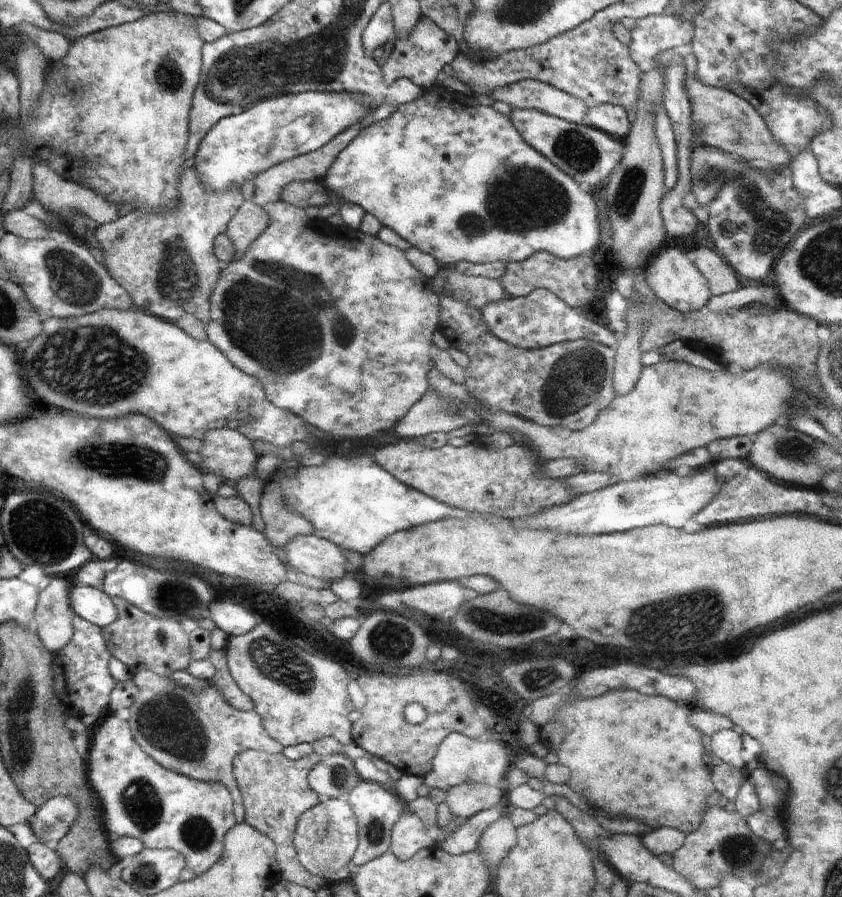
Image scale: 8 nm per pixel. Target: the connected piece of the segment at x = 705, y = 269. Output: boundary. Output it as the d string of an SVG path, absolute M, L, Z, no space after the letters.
M700 245L693 250L692 261L706 277L712 295L723 295L740 288L738 274L718 252Z

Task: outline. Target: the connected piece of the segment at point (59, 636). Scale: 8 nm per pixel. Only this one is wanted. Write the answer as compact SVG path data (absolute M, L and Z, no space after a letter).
M51 576L50 584L39 591L38 604L36 605L34 618L36 630L43 645L56 654L63 646L66 646L73 637L72 619L74 612L69 601L71 586L65 576Z

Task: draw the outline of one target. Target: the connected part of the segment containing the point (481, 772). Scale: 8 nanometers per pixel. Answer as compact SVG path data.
M452 733L442 742L442 747L434 758L431 772L423 779L428 788L446 792L465 782L482 783L483 785L498 784L498 780L506 774L506 770L508 770L508 756L500 741L470 740L466 735Z

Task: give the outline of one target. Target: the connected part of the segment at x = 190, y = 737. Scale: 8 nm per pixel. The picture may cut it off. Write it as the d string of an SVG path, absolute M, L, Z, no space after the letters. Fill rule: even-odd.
M142 670L133 674L130 682L135 686L135 701L129 705L127 717L132 736L143 747L144 752L151 756L158 764L172 772L183 774L197 781L218 781L231 791L234 799L236 818L241 823L246 818L246 810L243 805L243 793L237 785L234 773L235 757L246 749L266 751L272 754L283 752L283 743L273 739L263 726L263 719L252 711L239 711L228 704L223 698L222 692L214 686L210 686L196 693L189 691L187 687L180 686L171 678L157 675L151 670Z

